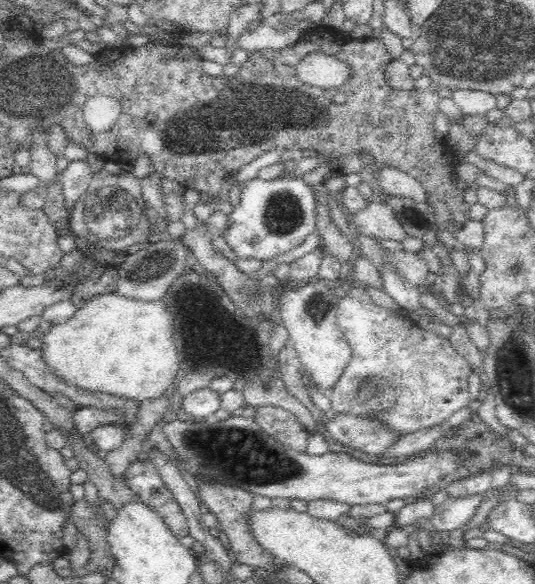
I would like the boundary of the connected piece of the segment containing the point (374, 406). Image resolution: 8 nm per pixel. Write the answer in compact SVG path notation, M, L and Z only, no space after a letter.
M352 283L344 297L338 301L335 318L352 350L340 378L327 393L336 415L372 419L380 422L381 428L388 429L388 433L402 436L432 428L444 422L450 414L468 407L470 399L467 379L471 366L444 336L424 328L419 329L408 315L400 311L396 314L394 310L374 303L368 288L360 288L357 283Z

